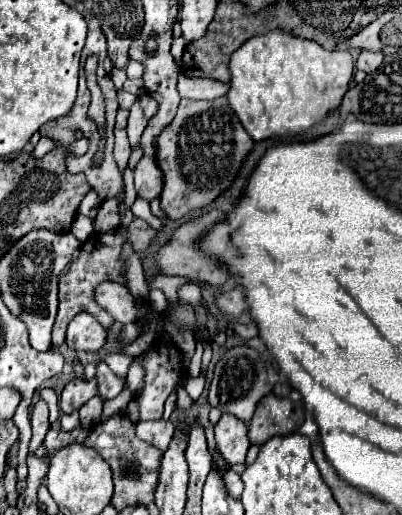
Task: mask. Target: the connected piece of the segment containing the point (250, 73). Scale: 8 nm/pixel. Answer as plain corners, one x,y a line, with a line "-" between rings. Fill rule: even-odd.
271,30
267,34
249,38
241,48
237,48
229,60
229,72
231,86
225,98
229,100
229,106
241,120
243,128
251,134
251,138
263,140
275,134
285,136
307,130
329,110
337,108
353,76
353,56
347,50
325,50
319,42
295,36
291,30

